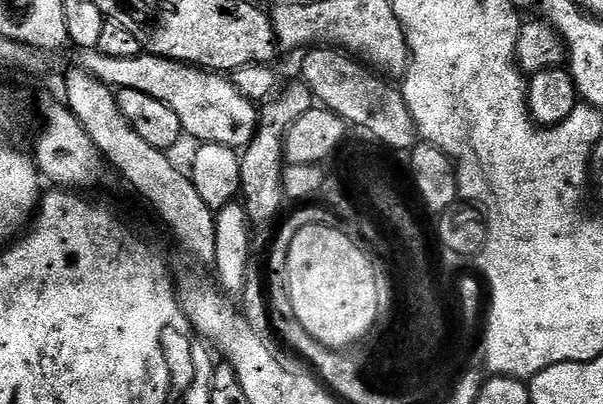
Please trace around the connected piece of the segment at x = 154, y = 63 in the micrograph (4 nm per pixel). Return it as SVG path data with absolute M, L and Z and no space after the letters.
M84 50L79 55L79 67L107 88L138 90L142 94L150 94L150 98L158 98L158 102L166 102L166 106L178 114L185 137L193 136L200 144L217 144L237 150L243 150L254 138L258 123L257 105L245 98L231 79L223 75L147 54L111 56L99 50Z

